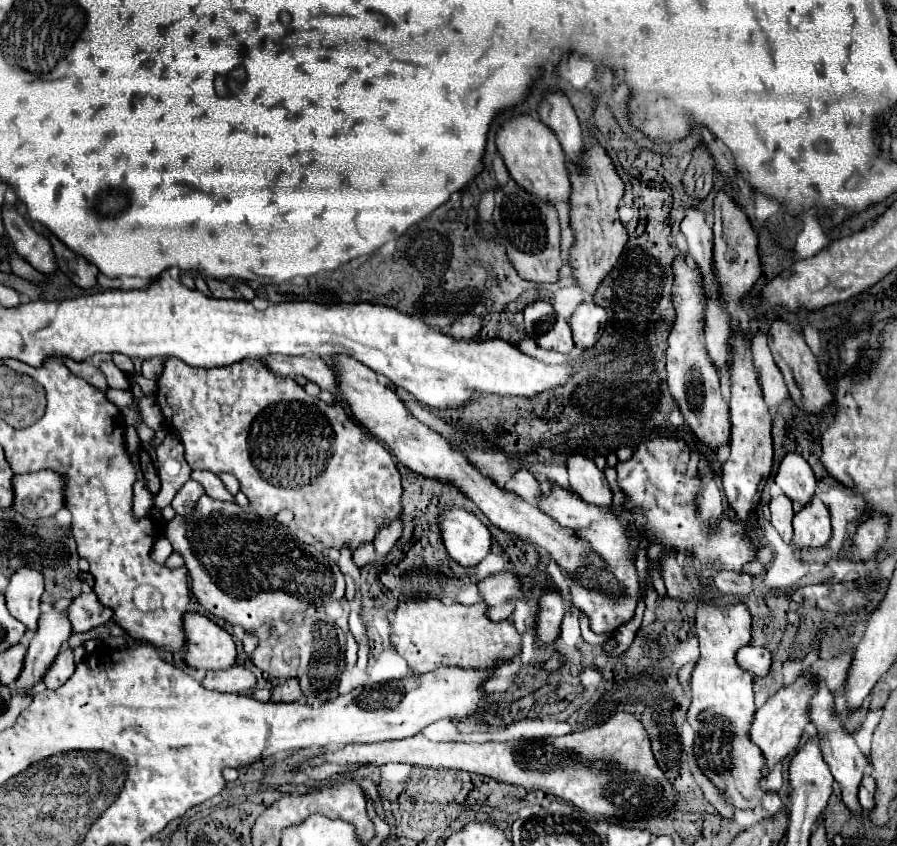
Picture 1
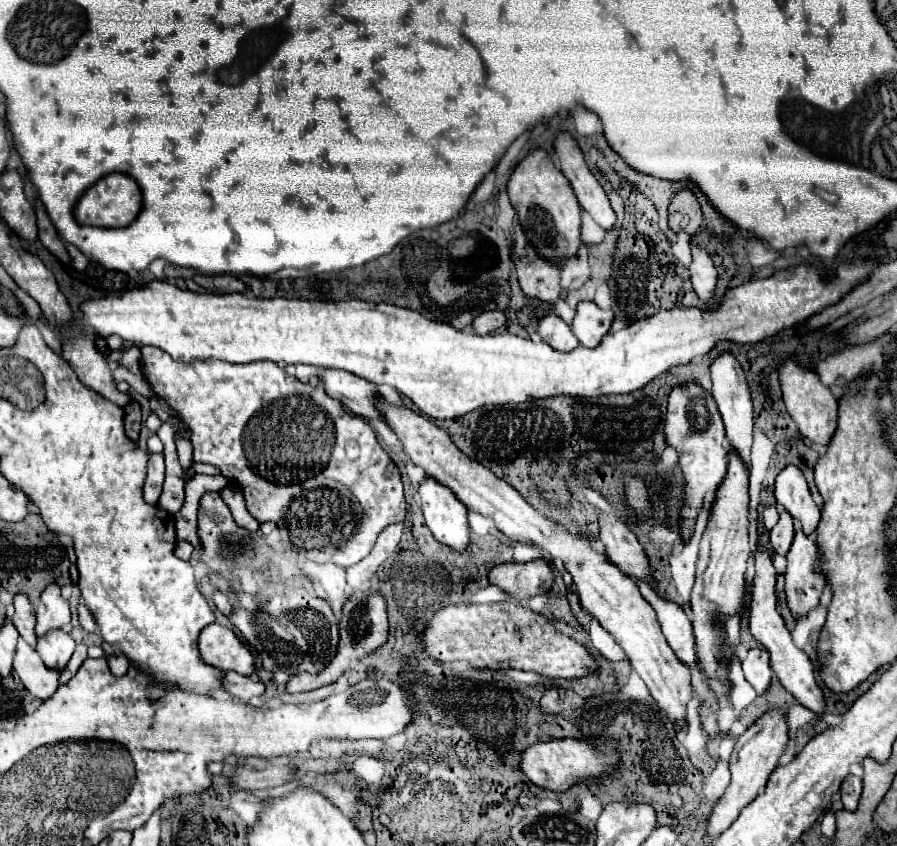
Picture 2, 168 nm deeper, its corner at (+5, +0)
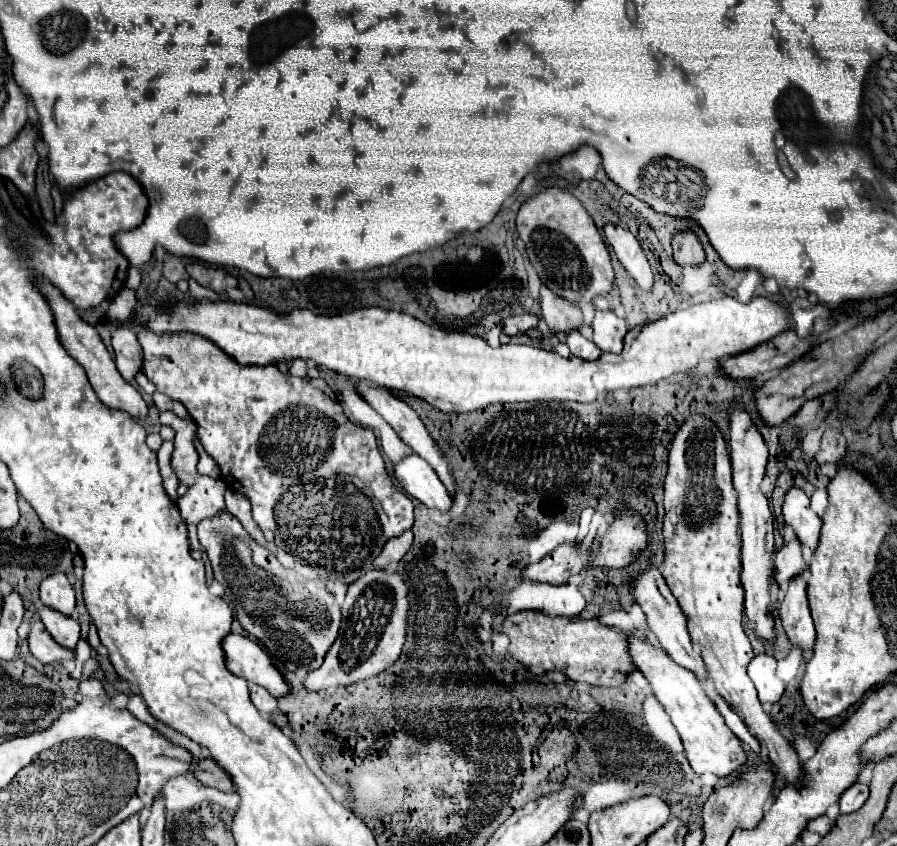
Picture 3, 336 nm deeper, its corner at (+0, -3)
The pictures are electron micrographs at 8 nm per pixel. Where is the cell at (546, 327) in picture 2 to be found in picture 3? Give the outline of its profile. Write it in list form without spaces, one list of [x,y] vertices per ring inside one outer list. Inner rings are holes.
[[[579,330],[567,332],[565,344],[569,346],[571,354],[575,354],[575,356],[579,356],[579,358],[583,358],[583,360],[595,360],[595,358],[599,358],[599,354],[601,354],[599,348],[597,348],[591,340],[587,340],[585,336],[581,336]]]

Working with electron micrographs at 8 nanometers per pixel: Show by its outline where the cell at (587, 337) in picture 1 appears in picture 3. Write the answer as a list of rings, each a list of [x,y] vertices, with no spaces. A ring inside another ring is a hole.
[[[597,310],[591,322],[593,342],[601,352],[619,354],[623,348],[623,336],[627,334],[627,322],[611,310]]]

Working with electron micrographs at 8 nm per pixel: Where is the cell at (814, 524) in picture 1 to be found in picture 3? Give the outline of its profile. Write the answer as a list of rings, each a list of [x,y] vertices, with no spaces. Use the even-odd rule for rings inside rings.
[[[801,574],[789,580],[789,588],[785,600],[779,608],[783,628],[791,644],[801,646],[805,652],[815,644],[815,624],[809,612],[809,598],[807,598],[807,582]]]

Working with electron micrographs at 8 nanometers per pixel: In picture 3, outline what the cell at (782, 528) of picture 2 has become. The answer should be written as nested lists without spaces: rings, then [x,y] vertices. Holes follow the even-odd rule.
[[[793,538],[791,542],[785,542],[777,554],[775,554],[775,580],[779,584],[785,584],[795,574],[803,574],[807,570],[807,564],[801,556],[801,542]]]

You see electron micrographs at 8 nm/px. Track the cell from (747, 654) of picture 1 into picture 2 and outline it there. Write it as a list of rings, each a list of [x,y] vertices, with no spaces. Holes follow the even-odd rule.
[[[750,649],[746,659],[742,661],[744,675],[748,683],[754,687],[758,695],[766,693],[772,681],[772,669],[770,669],[770,655],[766,649]]]

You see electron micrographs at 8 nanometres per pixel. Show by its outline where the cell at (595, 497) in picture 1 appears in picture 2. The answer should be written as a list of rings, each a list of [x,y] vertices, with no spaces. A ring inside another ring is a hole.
[[[606,513],[600,515],[600,539],[606,545],[606,557],[626,573],[636,583],[648,583],[654,591],[658,589],[656,579],[650,571],[650,559],[644,551],[644,547],[638,543],[636,535],[620,521]]]

